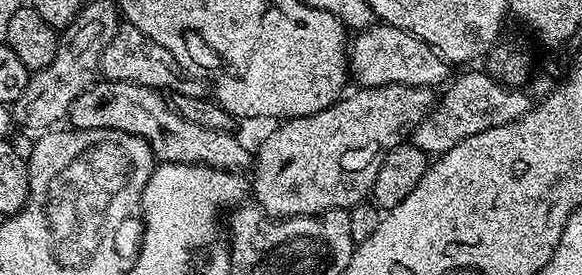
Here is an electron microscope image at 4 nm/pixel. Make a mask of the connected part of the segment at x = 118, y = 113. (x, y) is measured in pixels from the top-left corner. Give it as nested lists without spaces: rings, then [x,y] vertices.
[[[97,81],[93,87],[86,89],[81,95],[74,101],[74,105],[68,110],[68,119],[71,126],[77,131],[85,131],[86,129],[118,129],[122,133],[130,133],[131,135],[137,135],[142,137],[150,145],[152,154],[156,156],[157,160],[162,163],[204,163],[208,167],[217,167],[223,171],[235,171],[237,173],[243,172],[243,167],[251,168],[254,163],[254,155],[251,150],[247,151],[238,140],[235,139],[235,134],[227,131],[215,131],[214,129],[202,129],[202,125],[194,125],[194,121],[186,121],[183,117],[176,112],[175,106],[171,102],[168,103],[161,92],[156,91],[153,87],[147,87],[146,85],[138,85],[137,83],[131,83],[130,81]]]

